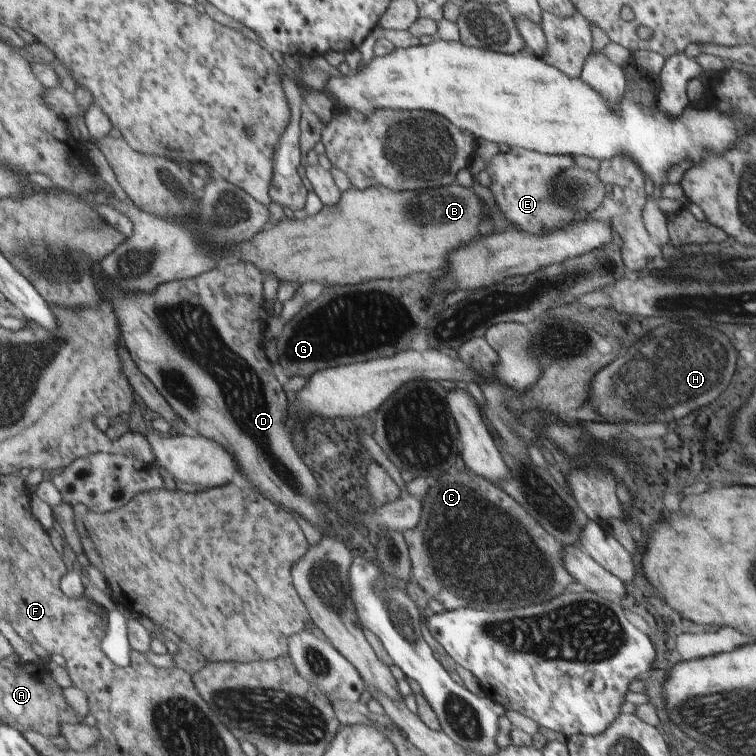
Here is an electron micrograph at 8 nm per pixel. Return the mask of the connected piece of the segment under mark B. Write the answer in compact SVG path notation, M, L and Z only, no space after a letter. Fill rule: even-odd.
M458 184L402 193L385 186L368 187L364 190L353 188L341 193L338 204L324 205L318 213L305 219L283 218L272 228L264 229L253 236L252 240L240 243L240 258L247 263L252 262L256 268L260 268L260 272L270 272L276 274L278 280L290 280L298 284L304 282L320 282L322 286L364 284L364 280L400 278L420 272L432 274L438 268L442 270L448 266L446 260L450 252L458 248L458 244L472 243L474 242L472 238L479 239L482 236L480 224L484 224L485 217L486 214L481 213L480 196L472 189ZM440 236L444 236L442 254L438 248Z

